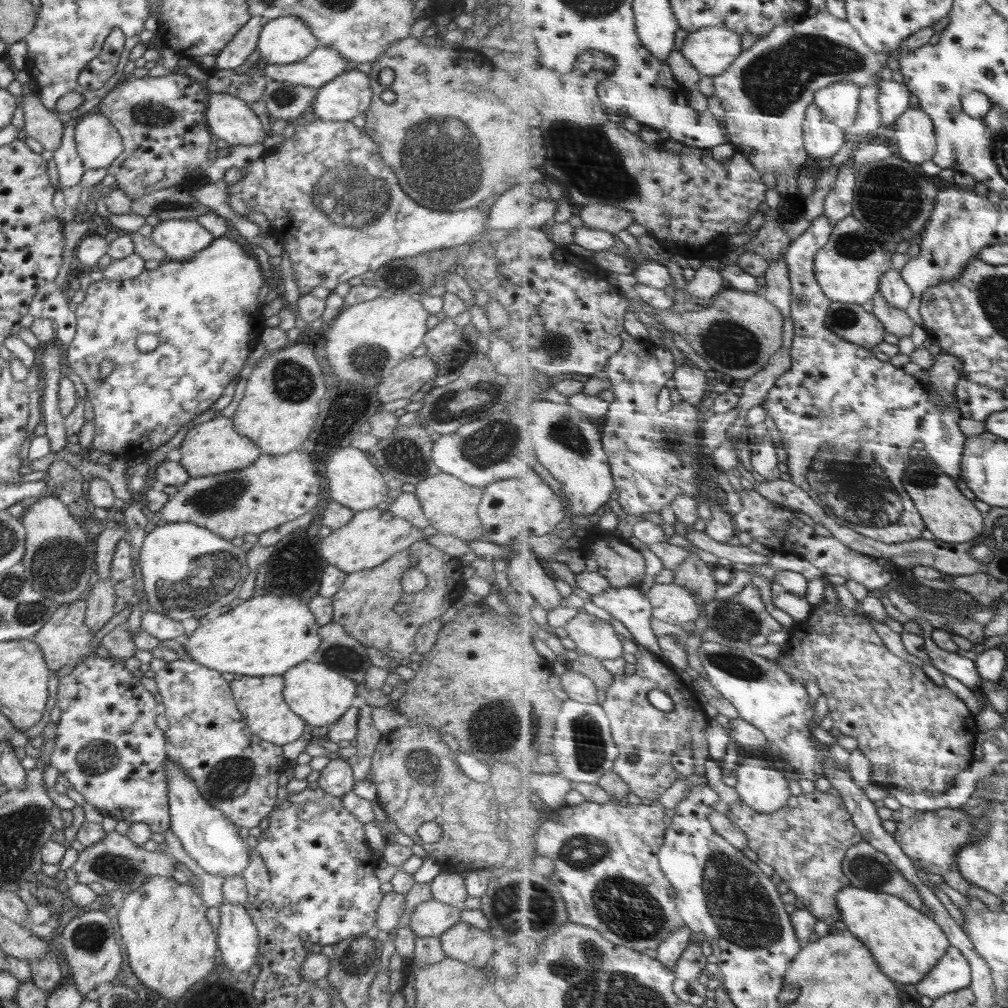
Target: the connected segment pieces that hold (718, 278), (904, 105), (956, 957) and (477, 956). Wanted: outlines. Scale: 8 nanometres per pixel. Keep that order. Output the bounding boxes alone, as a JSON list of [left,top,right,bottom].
[[684,264,728,303],[878,80,912,127],[916,946,973,1000],[440,921,500,969]]

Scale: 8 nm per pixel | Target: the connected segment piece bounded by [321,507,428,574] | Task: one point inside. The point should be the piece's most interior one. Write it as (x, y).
(372, 535)

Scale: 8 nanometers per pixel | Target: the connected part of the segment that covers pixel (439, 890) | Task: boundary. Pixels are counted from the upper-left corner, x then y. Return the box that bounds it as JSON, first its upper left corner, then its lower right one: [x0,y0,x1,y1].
[430,871,468,907]

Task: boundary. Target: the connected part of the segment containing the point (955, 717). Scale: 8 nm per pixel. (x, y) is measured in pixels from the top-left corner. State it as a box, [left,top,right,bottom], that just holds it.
[775,600,980,796]

